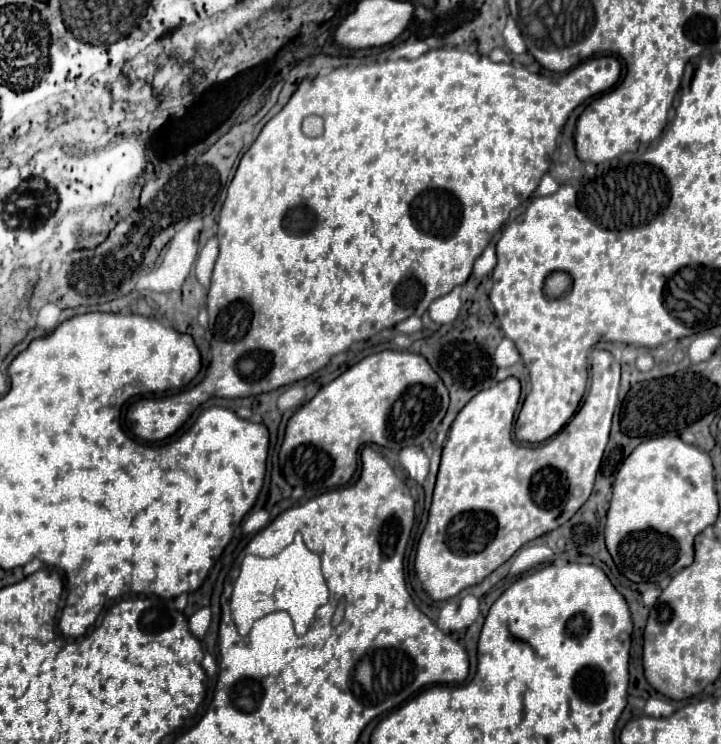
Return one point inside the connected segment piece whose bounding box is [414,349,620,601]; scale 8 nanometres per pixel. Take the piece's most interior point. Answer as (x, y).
(492, 496)

